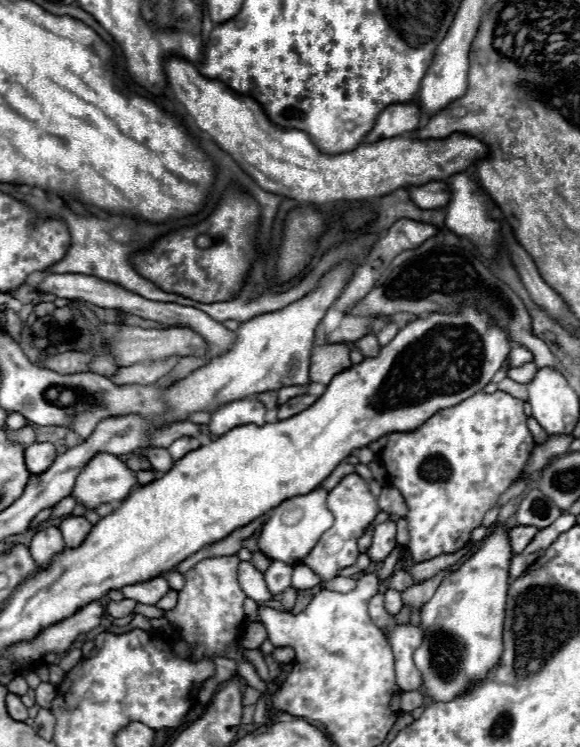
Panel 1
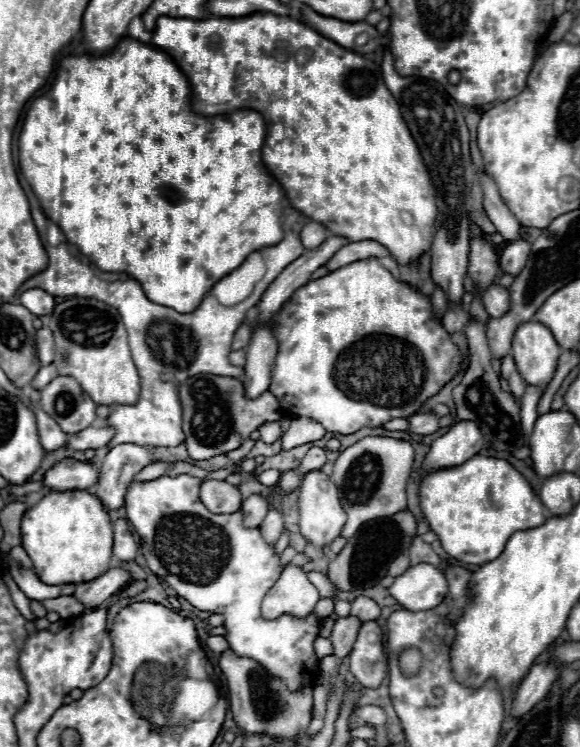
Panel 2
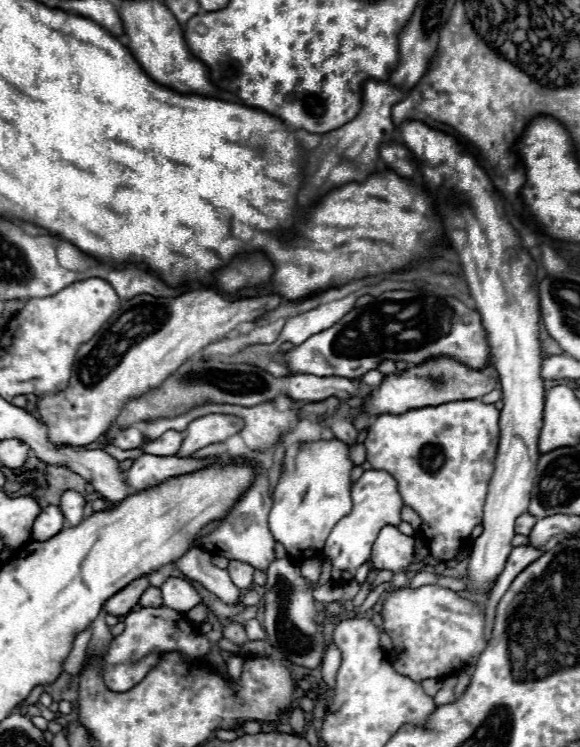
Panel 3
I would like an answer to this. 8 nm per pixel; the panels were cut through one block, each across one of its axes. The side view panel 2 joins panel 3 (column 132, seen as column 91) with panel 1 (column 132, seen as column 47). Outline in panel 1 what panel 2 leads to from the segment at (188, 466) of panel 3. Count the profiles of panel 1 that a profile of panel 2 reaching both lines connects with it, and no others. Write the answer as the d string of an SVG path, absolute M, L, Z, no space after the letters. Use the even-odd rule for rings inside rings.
M98 452L78 474L70 496L90 512L102 504L124 500L134 486L136 474L118 456Z

